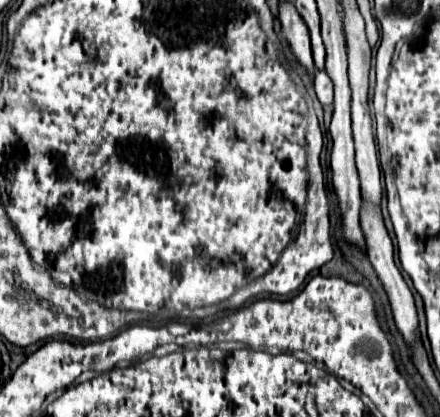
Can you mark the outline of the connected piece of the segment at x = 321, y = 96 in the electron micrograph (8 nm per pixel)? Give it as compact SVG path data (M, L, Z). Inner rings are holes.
M322 69L322 71L316 73L314 89L316 89L318 101L320 101L322 105L330 105L330 103L332 103L332 99L334 99L334 85L332 85L332 79L328 77L326 69Z

